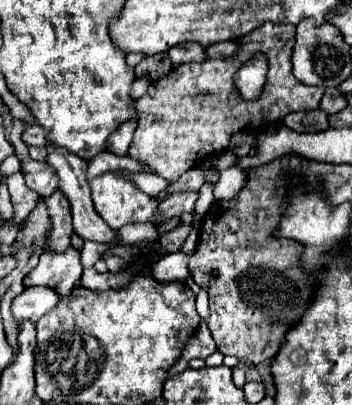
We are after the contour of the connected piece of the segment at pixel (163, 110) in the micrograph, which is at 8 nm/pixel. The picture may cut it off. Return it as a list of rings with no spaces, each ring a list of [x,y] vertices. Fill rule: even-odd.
[[[264,24],[240,40],[240,50],[234,58],[174,66],[170,74],[152,82],[148,92],[136,100],[136,112],[140,118],[128,154],[134,160],[146,162],[156,174],[174,182],[198,162],[228,150],[234,132],[246,126],[260,130],[282,120],[290,112],[318,108],[324,90],[300,84],[292,76],[292,46],[294,26]],[[256,54],[264,54],[268,60],[268,80],[260,98],[246,102],[234,86],[234,74]]]

